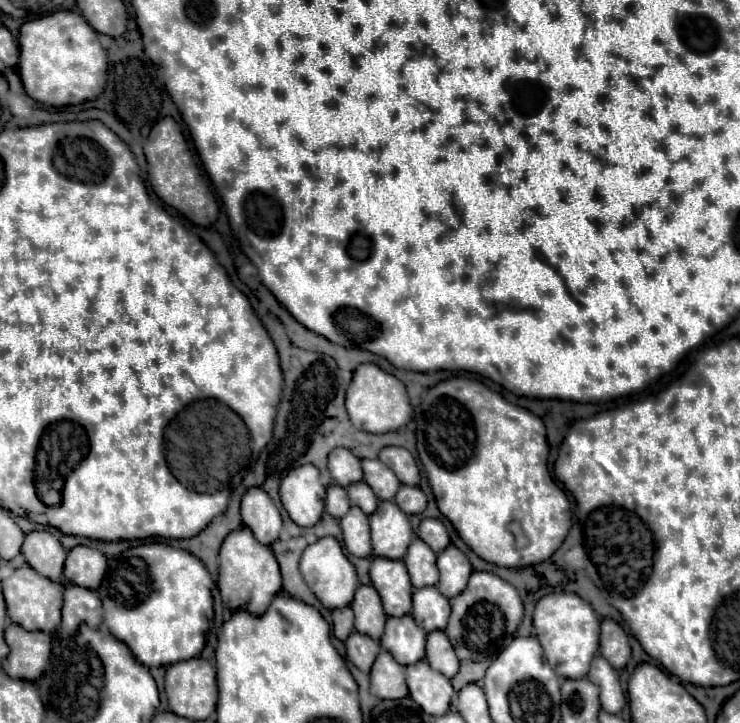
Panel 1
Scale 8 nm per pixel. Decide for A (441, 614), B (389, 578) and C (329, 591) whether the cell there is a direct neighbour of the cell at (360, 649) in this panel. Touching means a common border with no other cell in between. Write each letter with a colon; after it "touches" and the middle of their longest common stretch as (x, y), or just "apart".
A: apart
B: apart
C: apart

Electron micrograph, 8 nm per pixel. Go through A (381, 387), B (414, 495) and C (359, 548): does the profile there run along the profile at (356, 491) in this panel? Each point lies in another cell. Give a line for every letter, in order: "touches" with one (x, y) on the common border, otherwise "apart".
A: apart
B: apart
C: touches (361, 510)

